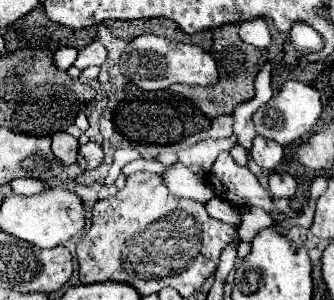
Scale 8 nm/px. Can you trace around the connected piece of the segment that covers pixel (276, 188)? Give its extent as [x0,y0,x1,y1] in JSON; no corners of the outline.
[270,174,296,198]

